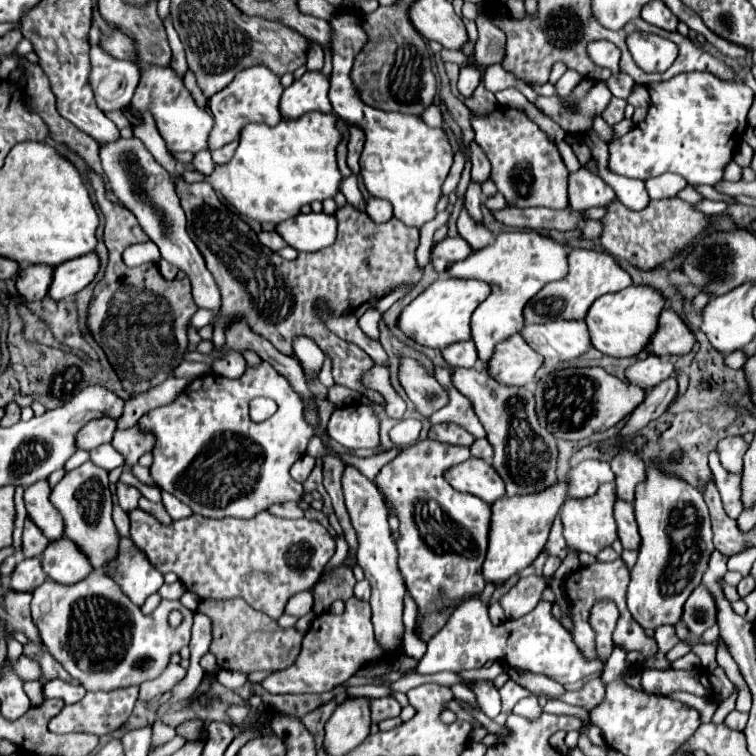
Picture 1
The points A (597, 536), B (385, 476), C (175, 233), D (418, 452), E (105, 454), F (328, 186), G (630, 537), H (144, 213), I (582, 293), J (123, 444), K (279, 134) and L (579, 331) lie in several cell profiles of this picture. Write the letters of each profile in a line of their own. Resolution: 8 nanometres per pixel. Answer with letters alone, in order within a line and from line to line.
A
B D
C H
E
F K
G
I
J
L

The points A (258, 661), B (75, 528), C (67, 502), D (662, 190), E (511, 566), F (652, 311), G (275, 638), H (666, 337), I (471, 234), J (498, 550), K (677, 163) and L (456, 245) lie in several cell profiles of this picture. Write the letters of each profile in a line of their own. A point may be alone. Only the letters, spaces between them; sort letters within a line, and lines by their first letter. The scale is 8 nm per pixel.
A G
B C
D
E J
F
H
I
K
L

